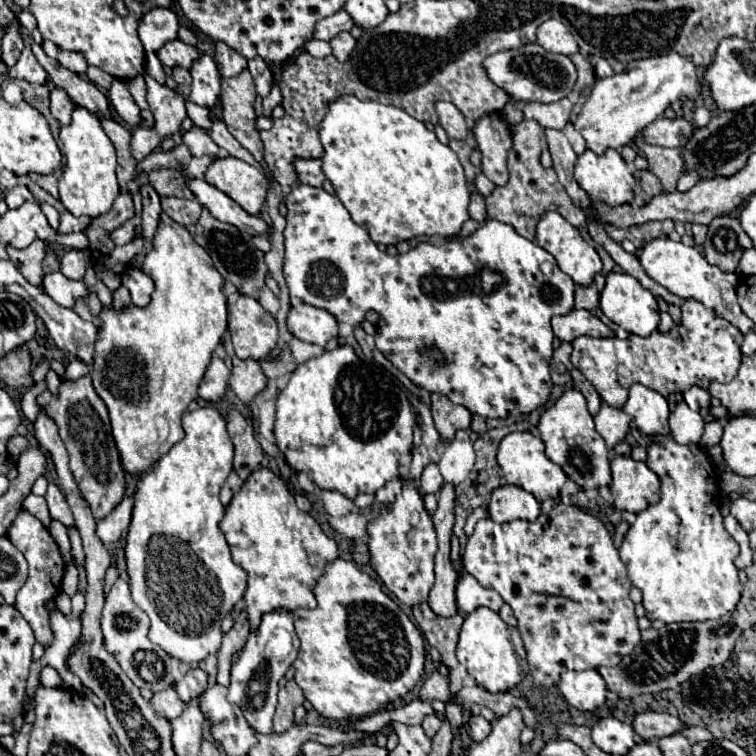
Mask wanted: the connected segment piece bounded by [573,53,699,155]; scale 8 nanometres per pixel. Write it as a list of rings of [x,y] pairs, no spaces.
[[[667,53],[661,57],[631,61],[623,73],[597,79],[573,127],[581,135],[585,135],[587,149],[603,155],[609,147],[621,149],[623,145],[629,145],[637,137],[637,133],[641,133],[647,125],[659,119],[675,99],[695,99],[697,95],[699,81],[695,65],[681,55]]]

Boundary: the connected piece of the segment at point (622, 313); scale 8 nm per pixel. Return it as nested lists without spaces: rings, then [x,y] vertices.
[[[609,273],[607,275],[605,287],[601,291],[601,309],[619,327],[623,327],[625,331],[635,333],[639,337],[651,335],[659,323],[659,307],[657,307],[655,297],[635,277],[627,275],[627,273]]]

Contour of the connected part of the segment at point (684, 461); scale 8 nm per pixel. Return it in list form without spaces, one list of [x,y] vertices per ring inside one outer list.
[[[655,435],[647,445],[647,465],[661,479],[661,499],[639,511],[637,521],[629,527],[619,553],[629,569],[631,583],[643,593],[643,607],[647,617],[663,619],[665,623],[675,621],[707,621],[719,619],[731,609],[735,609],[743,585],[737,577],[735,557],[739,555],[739,545],[723,527],[723,515],[719,513],[717,495],[717,475],[709,465],[707,457],[697,457],[695,445],[679,445],[673,435]]]

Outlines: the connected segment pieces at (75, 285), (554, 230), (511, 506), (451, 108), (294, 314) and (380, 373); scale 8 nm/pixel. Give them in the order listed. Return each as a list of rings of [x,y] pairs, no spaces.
[[[61,271],[47,273],[45,279],[43,279],[43,287],[45,287],[45,293],[55,303],[59,303],[61,307],[73,307],[75,299],[79,299],[79,297],[85,299],[89,295],[89,291],[87,291],[87,287],[83,283],[67,279]]]
[[[545,213],[537,225],[537,235],[535,235],[535,241],[545,249],[549,251],[555,259],[557,259],[557,265],[561,271],[565,271],[575,283],[579,285],[591,285],[593,283],[593,277],[601,271],[601,259],[597,255],[597,251],[585,243],[585,239],[581,237],[581,233],[569,225],[559,213]]]
[[[501,485],[491,493],[487,511],[495,523],[507,523],[515,519],[535,521],[541,513],[541,503],[517,485]]]
[[[437,101],[435,109],[437,109],[437,115],[439,115],[439,123],[447,131],[449,139],[465,139],[467,137],[465,117],[453,103]]]
[[[303,301],[291,305],[287,315],[287,329],[305,343],[325,347],[329,339],[337,337],[337,321],[325,309],[317,309]]]
[[[349,345],[325,351],[323,355],[299,365],[293,371],[287,387],[277,397],[275,439],[287,463],[295,471],[309,473],[317,487],[339,491],[349,499],[353,499],[357,493],[373,495],[387,481],[397,477],[397,457],[409,453],[413,443],[413,427],[415,415],[405,389],[401,389],[393,375],[383,367],[359,359]]]

